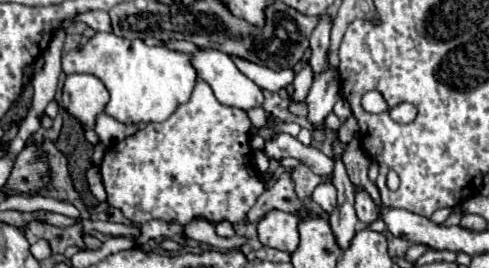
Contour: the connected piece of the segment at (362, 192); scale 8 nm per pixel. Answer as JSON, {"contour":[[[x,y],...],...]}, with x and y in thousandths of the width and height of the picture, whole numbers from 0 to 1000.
{"contour":[[[740,694],[728,701],[728,799],[732,799],[736,828],[744,828],[744,836],[765,828],[769,806],[773,806],[769,761],[761,754],[757,724],[748,716],[748,701],[740,701]]]}

